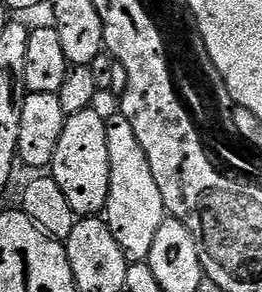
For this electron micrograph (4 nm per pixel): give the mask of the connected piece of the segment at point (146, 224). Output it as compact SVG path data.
M114 113L106 119L106 136L108 137L108 201L104 218L108 229L112 229L112 237L116 237L116 245L124 253L126 262L144 263L147 262L152 253L152 244L156 242L156 232L160 230L160 225L168 217L164 197L160 197L160 188L156 185L156 180L152 177L152 169L148 166L148 157L144 157L144 149L140 146L140 141L136 138L136 132L132 130L132 125L128 117L121 113Z

